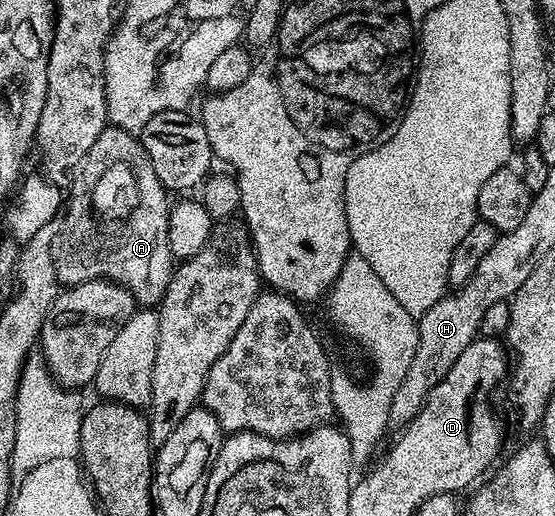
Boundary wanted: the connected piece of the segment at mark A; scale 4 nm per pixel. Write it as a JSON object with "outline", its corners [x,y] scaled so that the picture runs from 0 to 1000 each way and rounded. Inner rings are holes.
{"outline":[[[191,246],[177,262],[177,277],[162,285],[142,322],[144,353],[119,390],[114,415],[123,453],[108,492],[99,492],[101,539],[110,554],[146,552],[157,545],[205,545],[232,560],[259,595],[281,595],[310,547],[314,500],[303,469],[305,368],[285,347],[270,300],[243,258]],[[238,382],[240,405],[204,444],[180,436],[187,405],[223,405]]]}

